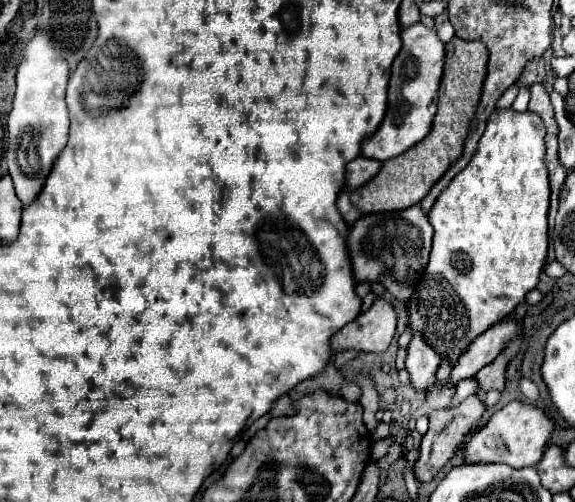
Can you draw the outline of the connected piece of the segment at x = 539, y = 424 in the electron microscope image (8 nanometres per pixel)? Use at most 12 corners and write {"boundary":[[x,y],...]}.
{"boundary":[[511,401],[463,445],[465,463],[537,465],[553,433]]}

